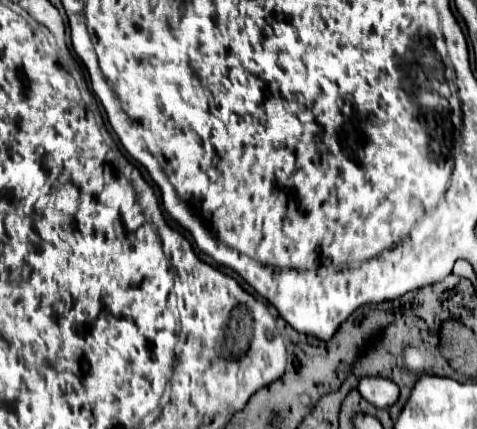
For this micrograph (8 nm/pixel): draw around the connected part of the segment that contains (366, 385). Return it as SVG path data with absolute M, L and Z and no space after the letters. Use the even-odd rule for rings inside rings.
M362 378L358 390L364 400L368 400L376 408L388 408L398 402L400 388L392 380L386 378Z

